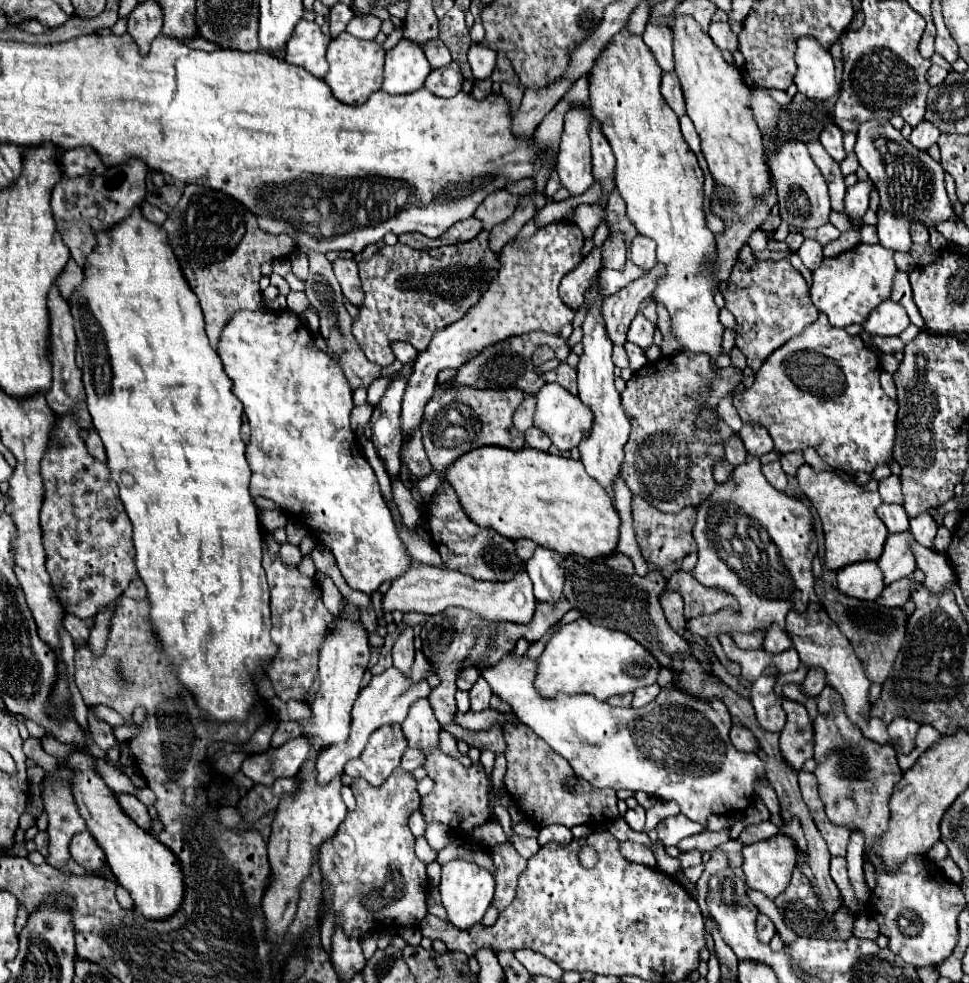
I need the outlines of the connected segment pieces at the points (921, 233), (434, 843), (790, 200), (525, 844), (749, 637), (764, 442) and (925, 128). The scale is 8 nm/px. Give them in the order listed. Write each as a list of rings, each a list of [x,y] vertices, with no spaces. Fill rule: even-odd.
[[[911,223],[911,237],[913,237],[913,243],[927,243],[929,241],[927,227],[923,223]]]
[[[435,823],[435,825],[427,825],[425,839],[427,839],[427,843],[429,843],[435,851],[441,851],[441,849],[447,847],[449,841],[451,841],[447,827],[439,827],[439,823]]]
[[[781,139],[781,147],[775,153],[771,153],[771,173],[773,173],[773,183],[775,183],[777,195],[779,195],[781,219],[785,219],[797,231],[819,229],[821,225],[829,223],[831,205],[829,205],[827,183],[825,183],[821,171],[815,167],[815,163],[803,143]]]
[[[513,833],[511,843],[513,843],[513,847],[519,851],[519,855],[521,855],[521,857],[525,857],[525,859],[529,859],[531,855],[535,855],[535,851],[539,849],[537,839],[523,839],[523,837],[515,835],[515,833]]]
[[[755,631],[755,633],[731,633],[735,645],[743,651],[747,649],[763,649],[763,639],[765,639],[765,633],[763,631]]]
[[[743,425],[743,429],[739,431],[739,437],[743,439],[743,445],[747,449],[747,453],[761,457],[769,451],[773,451],[773,439],[767,431],[763,431],[763,427],[759,425]]]
[[[921,121],[917,127],[913,127],[913,133],[909,135],[909,143],[919,151],[927,151],[933,143],[937,143],[939,135],[941,131],[937,127],[931,127],[931,123]]]

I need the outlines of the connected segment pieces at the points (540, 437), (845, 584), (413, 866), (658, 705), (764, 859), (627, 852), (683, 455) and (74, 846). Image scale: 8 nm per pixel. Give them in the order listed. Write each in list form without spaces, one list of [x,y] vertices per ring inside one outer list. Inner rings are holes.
[[[529,427],[529,431],[525,431],[525,441],[527,441],[527,447],[539,449],[539,451],[547,451],[551,447],[551,439],[537,427]]]
[[[875,561],[847,565],[837,571],[837,589],[861,601],[875,601],[883,591],[883,573]]]
[[[395,769],[381,787],[371,787],[365,779],[353,779],[351,789],[357,807],[347,813],[337,833],[331,839],[327,839],[327,843],[321,845],[321,859],[319,859],[323,883],[329,883],[333,889],[333,911],[337,917],[335,925],[341,927],[349,937],[363,937],[373,927],[419,925],[427,915],[427,905],[425,905],[427,871],[413,851],[415,837],[407,827],[409,815],[421,803],[417,793],[417,781],[411,773],[403,769]]]
[[[507,655],[495,667],[483,669],[481,675],[487,679],[493,693],[511,705],[521,723],[525,723],[545,743],[549,743],[555,753],[569,761],[577,777],[597,789],[645,791],[651,797],[677,801],[681,805],[681,813],[697,823],[703,823],[703,827],[707,825],[709,815],[727,815],[727,811],[739,813],[751,805],[755,793],[753,787],[761,777],[765,777],[763,761],[757,755],[741,753],[733,747],[729,739],[729,729],[733,723],[723,701],[691,697],[677,685],[661,689],[661,693],[641,709],[611,707],[609,703],[597,701],[589,695],[557,695],[555,699],[543,699],[533,685],[535,667],[537,661],[533,659],[511,659]]]
[[[777,833],[773,839],[763,839],[743,847],[743,873],[747,885],[775,899],[791,881],[797,865],[797,849],[789,835]]]
[[[623,841],[623,843],[619,843],[619,849],[621,849],[621,855],[631,863],[641,863],[641,865],[647,865],[647,867],[657,865],[653,851],[645,845],[639,845],[639,843],[633,843],[633,841]]]
[[[687,349],[675,353],[675,357],[663,357],[659,361],[651,361],[643,369],[633,373],[633,377],[627,381],[627,389],[623,391],[623,407],[633,427],[629,441],[625,445],[625,463],[621,471],[621,477],[625,479],[633,495],[641,495],[647,503],[651,503],[653,507],[665,513],[679,513],[683,507],[699,505],[711,495],[711,491],[717,485],[713,479],[713,467],[725,461],[723,443],[731,437],[733,431],[719,417],[711,421],[707,431],[697,427],[695,419],[703,407],[711,407],[711,411],[717,411],[717,403],[741,383],[741,377],[743,377],[742,370],[733,366],[713,369],[709,355],[691,353]],[[707,385],[711,385],[711,395],[703,399],[701,389]]]
[[[87,831],[75,835],[75,839],[69,843],[69,853],[71,859],[75,859],[87,871],[99,871],[105,867],[105,853]]]

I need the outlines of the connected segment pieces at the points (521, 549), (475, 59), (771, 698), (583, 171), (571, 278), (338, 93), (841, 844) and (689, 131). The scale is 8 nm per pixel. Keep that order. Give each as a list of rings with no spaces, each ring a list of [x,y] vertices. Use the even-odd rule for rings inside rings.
[[[515,539],[515,549],[517,549],[517,557],[519,557],[521,561],[527,561],[527,559],[529,559],[529,557],[533,555],[535,547],[537,547],[537,543],[533,543],[531,539]]]
[[[473,45],[469,49],[469,65],[473,69],[475,79],[485,79],[493,73],[495,69],[495,51],[483,47],[483,45]]]
[[[761,675],[751,687],[749,701],[755,707],[759,725],[767,731],[779,733],[785,725],[785,713],[783,713],[783,707],[781,707],[781,697],[777,697],[773,693],[775,683],[777,683],[777,679]]]
[[[573,107],[567,111],[557,155],[557,173],[571,195],[581,195],[593,185],[589,129],[591,111],[587,107]]]
[[[593,247],[591,253],[583,259],[583,263],[563,277],[559,285],[563,303],[567,303],[571,309],[579,309],[585,303],[585,293],[593,283],[593,279],[597,277],[599,269],[601,269],[601,247]]]
[[[345,31],[339,37],[331,39],[327,47],[327,61],[329,61],[329,73],[325,81],[329,87],[333,87],[333,95],[339,101],[347,105],[363,105],[371,93],[381,89],[385,49],[379,43],[357,39],[353,35],[347,35]]]
[[[813,813],[815,817],[815,825],[821,833],[821,837],[827,841],[829,853],[833,857],[845,857],[845,849],[847,849],[847,841],[849,841],[849,827],[847,825],[835,825],[831,821],[825,819],[825,815],[821,813]]]
[[[683,115],[683,117],[679,117],[679,121],[681,121],[681,133],[683,133],[685,141],[689,143],[689,147],[691,147],[695,153],[699,153],[699,151],[701,151],[701,147],[699,147],[699,135],[697,135],[697,131],[695,131],[691,119],[689,119],[687,115]]]

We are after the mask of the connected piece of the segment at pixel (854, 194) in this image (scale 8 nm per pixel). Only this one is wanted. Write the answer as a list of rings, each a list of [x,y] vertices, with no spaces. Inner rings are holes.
[[[859,181],[847,189],[845,195],[845,211],[849,217],[863,217],[869,209],[869,195],[873,189],[873,181]]]

